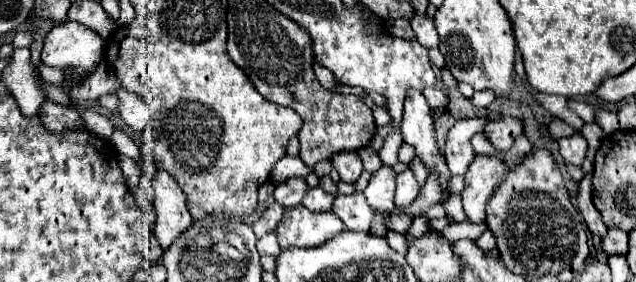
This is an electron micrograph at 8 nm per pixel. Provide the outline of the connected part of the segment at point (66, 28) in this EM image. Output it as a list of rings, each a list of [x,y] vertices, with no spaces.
[[[65,21],[55,25],[43,43],[41,61],[49,67],[75,67],[77,71],[89,71],[105,57],[105,41],[85,25],[77,21]]]

